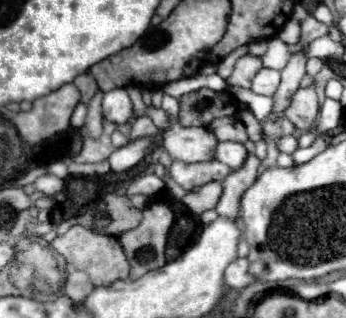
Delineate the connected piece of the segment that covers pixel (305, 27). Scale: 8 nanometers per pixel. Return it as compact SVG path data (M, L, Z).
M308 16L306 20L302 20L302 36L300 36L300 40L304 44L310 44L312 40L324 36L326 32L328 32L328 26L324 26L322 22L318 22L314 16Z

